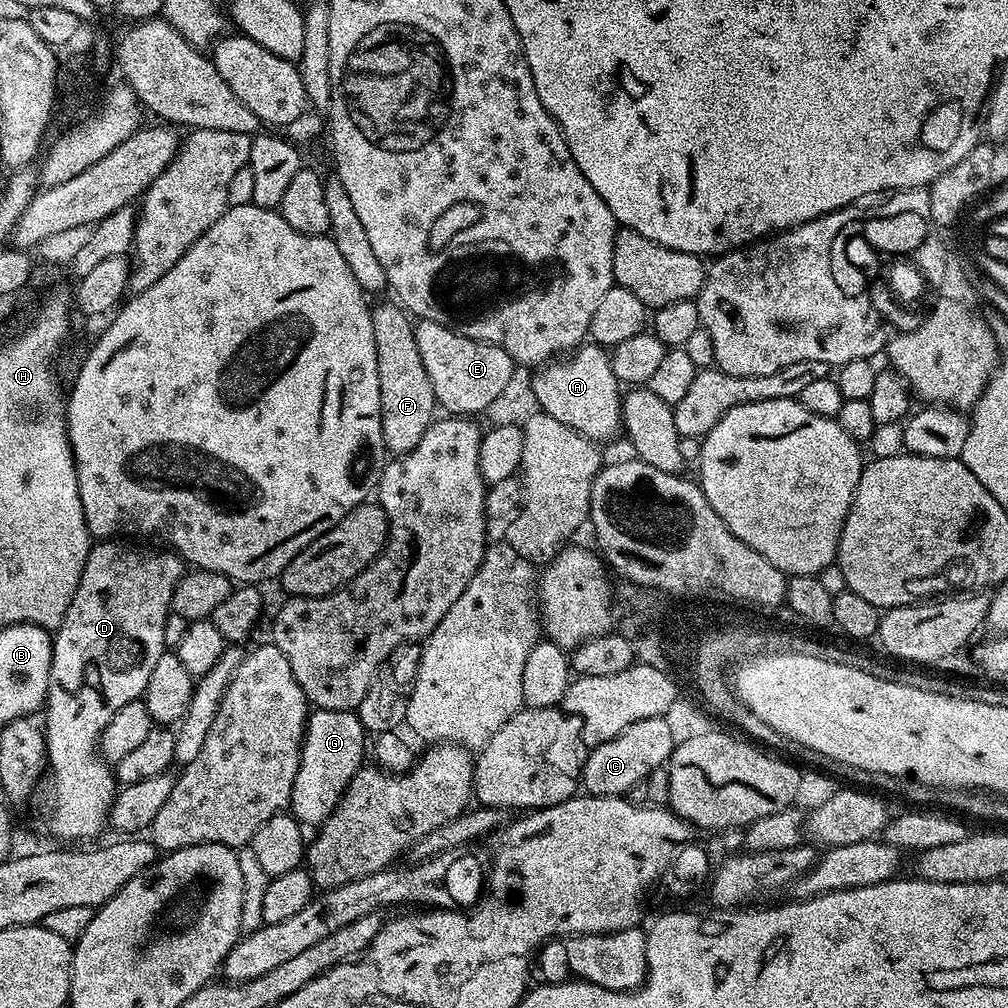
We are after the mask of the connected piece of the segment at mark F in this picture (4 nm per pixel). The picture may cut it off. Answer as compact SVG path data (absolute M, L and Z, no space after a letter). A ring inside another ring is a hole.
M391 303L372 308L372 325L378 354L382 438L385 449L397 457L405 456L418 446L418 442L422 442L426 430L437 419L438 405L426 366L422 366L422 354L418 354L418 342L414 342L413 317L399 303Z

